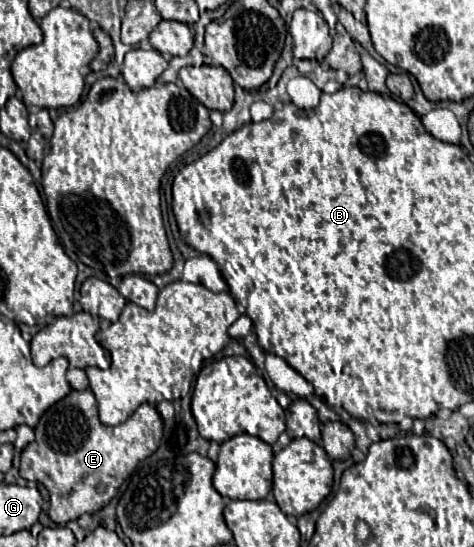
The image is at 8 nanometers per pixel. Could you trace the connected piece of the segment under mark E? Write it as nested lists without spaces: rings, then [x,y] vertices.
[[[72,390],[42,414],[34,432],[34,442],[22,450],[20,476],[46,486],[50,494],[48,516],[66,526],[66,522],[78,520],[84,512],[94,514],[104,508],[138,462],[156,452],[162,438],[162,418],[156,406],[142,404],[126,422],[104,426],[98,418],[92,390]]]

